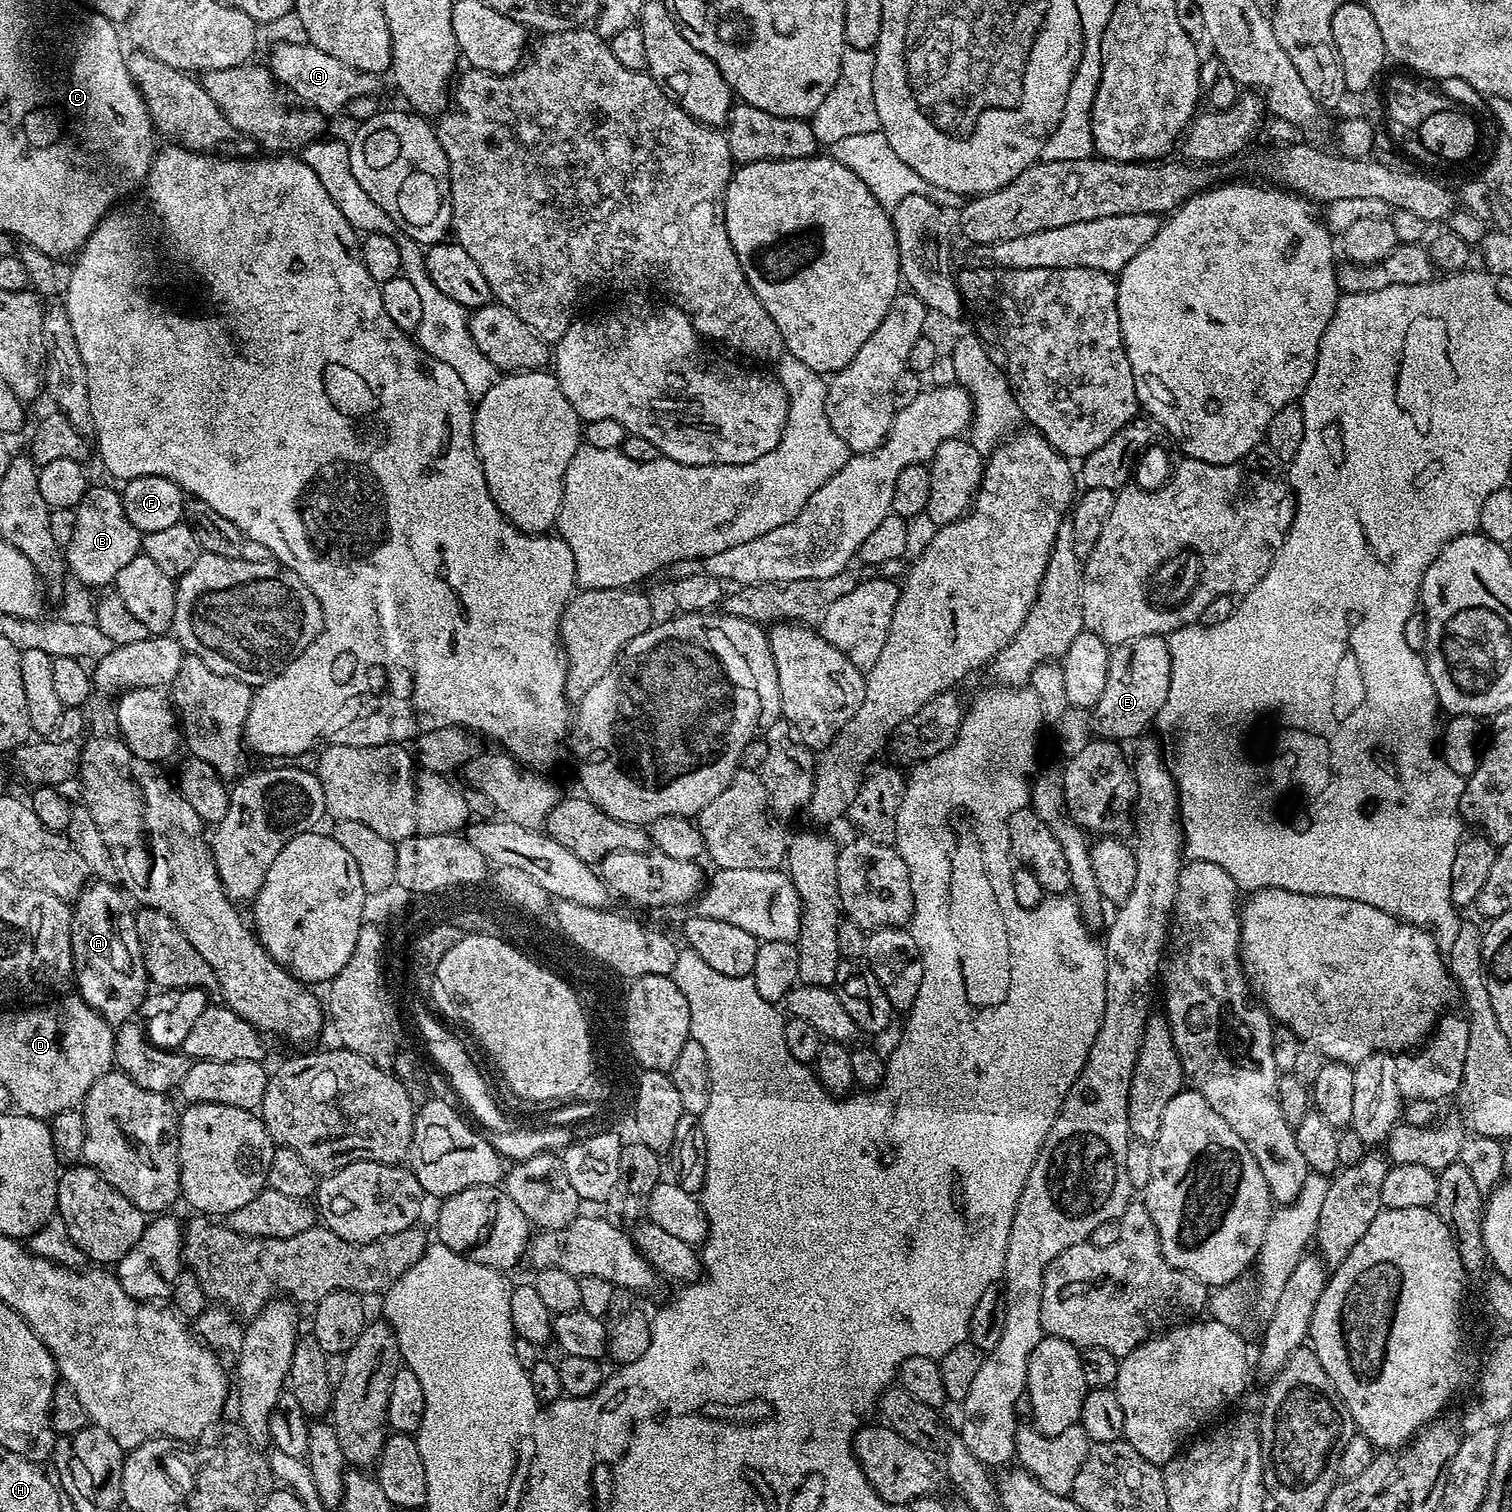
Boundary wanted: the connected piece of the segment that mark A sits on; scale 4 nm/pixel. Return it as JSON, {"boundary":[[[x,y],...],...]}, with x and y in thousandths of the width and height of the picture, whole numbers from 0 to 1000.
{"boundary":[[[61,583],[53,589],[47,601],[50,655],[72,677],[85,677],[99,656],[98,642],[85,593],[76,585]]]}

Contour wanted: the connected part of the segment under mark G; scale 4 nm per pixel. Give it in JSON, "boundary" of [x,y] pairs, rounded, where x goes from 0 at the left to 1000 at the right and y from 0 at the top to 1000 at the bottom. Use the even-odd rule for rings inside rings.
{"boundary":[[[183,29],[181,31],[180,38],[176,40],[177,44],[179,45],[181,50],[186,56],[188,56],[196,63],[196,67],[206,70],[210,74],[219,75],[224,73],[229,72],[230,68],[237,63],[245,63],[249,60],[249,48],[234,46],[229,44],[229,41],[224,41],[218,36],[213,36],[206,29]]]}

